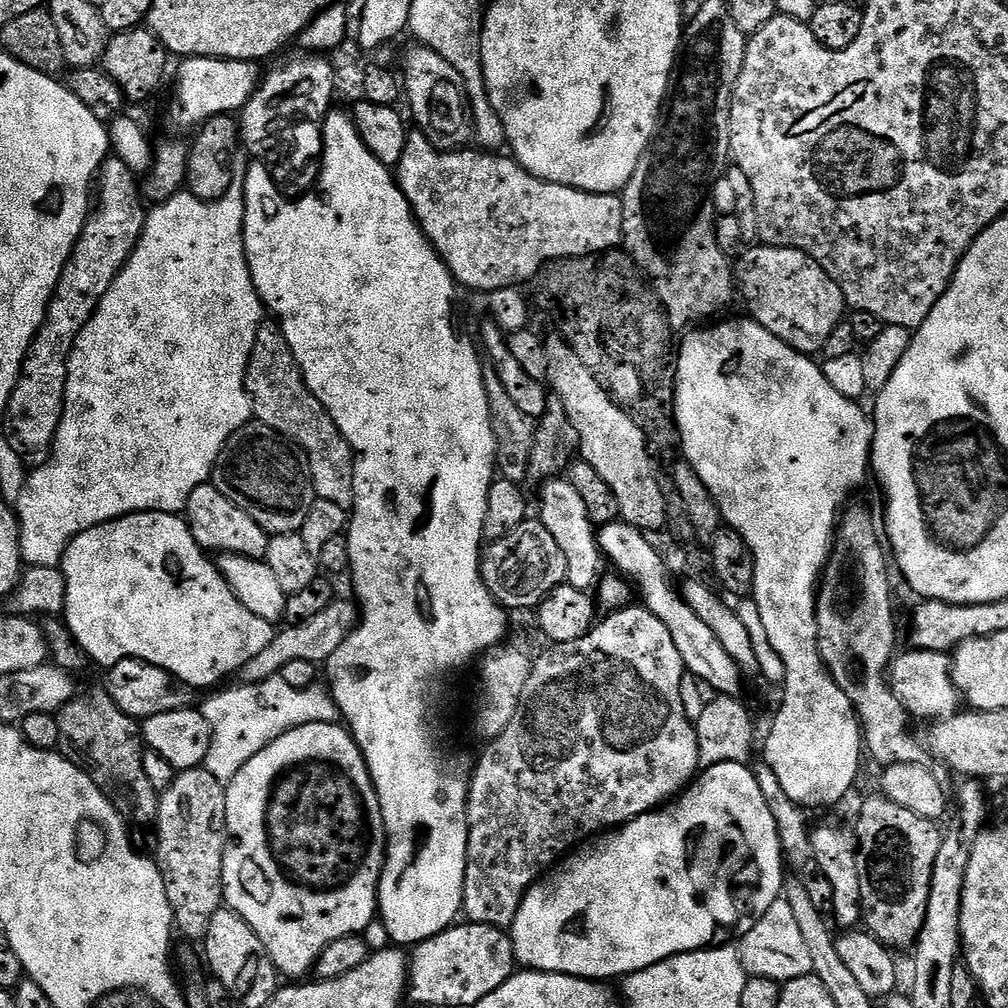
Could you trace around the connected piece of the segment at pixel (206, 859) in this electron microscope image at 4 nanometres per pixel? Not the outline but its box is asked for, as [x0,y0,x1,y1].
[154,766,228,942]

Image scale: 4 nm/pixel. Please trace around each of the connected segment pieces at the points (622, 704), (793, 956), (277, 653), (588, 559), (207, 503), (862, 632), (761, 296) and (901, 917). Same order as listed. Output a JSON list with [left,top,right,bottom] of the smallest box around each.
[[462,606,700,930],[738,900,813,982],[239,599,358,684],[538,478,602,593],[186,482,270,560],[816,507,926,766],[738,246,846,354],[854,794,942,949]]

